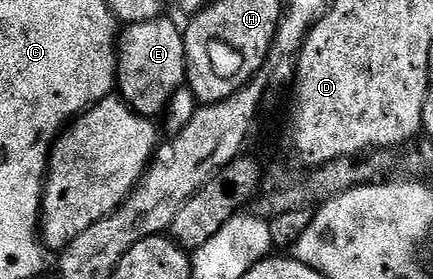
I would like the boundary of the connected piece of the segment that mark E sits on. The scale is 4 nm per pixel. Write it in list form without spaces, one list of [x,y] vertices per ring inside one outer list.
[[[160,18],[126,25],[117,40],[117,92],[138,116],[156,118],[167,108],[171,95],[189,80],[184,29]]]

